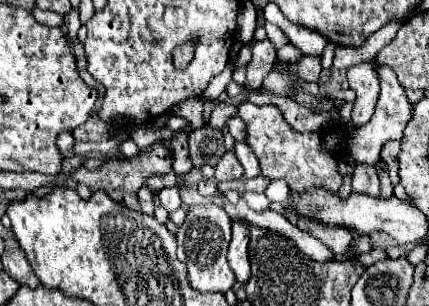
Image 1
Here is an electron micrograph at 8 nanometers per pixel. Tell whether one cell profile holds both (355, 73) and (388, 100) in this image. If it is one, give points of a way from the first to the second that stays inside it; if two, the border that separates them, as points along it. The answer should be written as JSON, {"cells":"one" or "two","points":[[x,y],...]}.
{"cells":"two","points":[[354,128],[364,127],[374,115],[376,100],[379,100],[380,95],[377,64]]}

